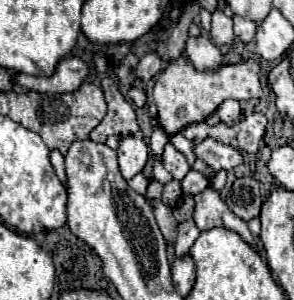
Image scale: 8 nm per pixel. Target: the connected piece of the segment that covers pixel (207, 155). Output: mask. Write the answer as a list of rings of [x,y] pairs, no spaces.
[[[210,137],[200,141],[194,147],[194,153],[196,153],[198,159],[206,161],[212,167],[214,176],[216,171],[220,171],[220,169],[232,169],[232,167],[242,163],[242,155],[240,155],[238,149],[234,149],[230,145],[224,145],[224,143],[218,143],[218,141],[210,139]]]

